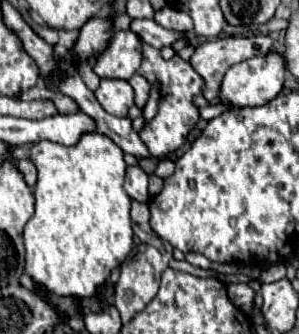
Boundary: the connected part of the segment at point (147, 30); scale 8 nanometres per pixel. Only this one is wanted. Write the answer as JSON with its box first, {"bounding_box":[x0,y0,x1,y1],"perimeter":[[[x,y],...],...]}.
{"bounding_box":[130,19,182,49],"perimeter":[[[132,19],[130,31],[134,31],[142,39],[142,43],[148,43],[148,45],[152,45],[156,49],[172,45],[178,37],[182,37],[182,33],[164,29],[158,23],[154,23],[152,19]]]}

